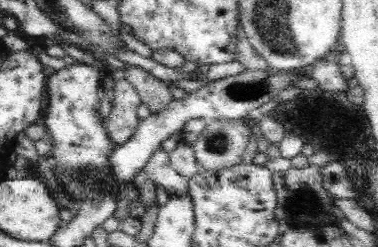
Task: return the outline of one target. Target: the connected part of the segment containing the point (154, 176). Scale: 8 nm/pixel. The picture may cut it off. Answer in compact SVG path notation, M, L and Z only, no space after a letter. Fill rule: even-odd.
M162 146L150 156L143 170L158 189L165 189L169 196L189 193L187 178L179 175L170 165L169 152Z

